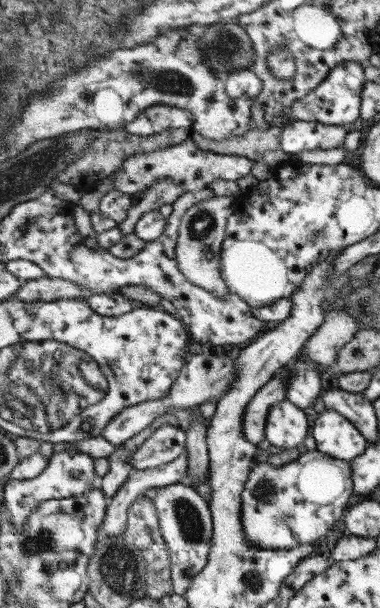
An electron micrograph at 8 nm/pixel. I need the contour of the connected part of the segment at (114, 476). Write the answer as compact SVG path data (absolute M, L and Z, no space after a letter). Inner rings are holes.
M124 445L117 446L114 453L110 455L109 471L105 476L98 481L100 487L104 489L106 497L114 498L118 493L120 487L129 479L129 476L136 470L133 465L134 452L124 447Z

